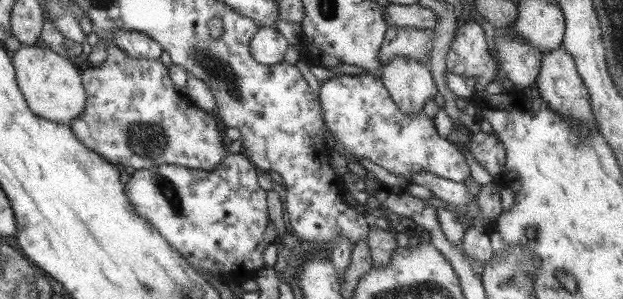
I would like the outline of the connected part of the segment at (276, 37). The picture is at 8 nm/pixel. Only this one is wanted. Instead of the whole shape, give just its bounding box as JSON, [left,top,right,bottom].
[250,26,288,65]

